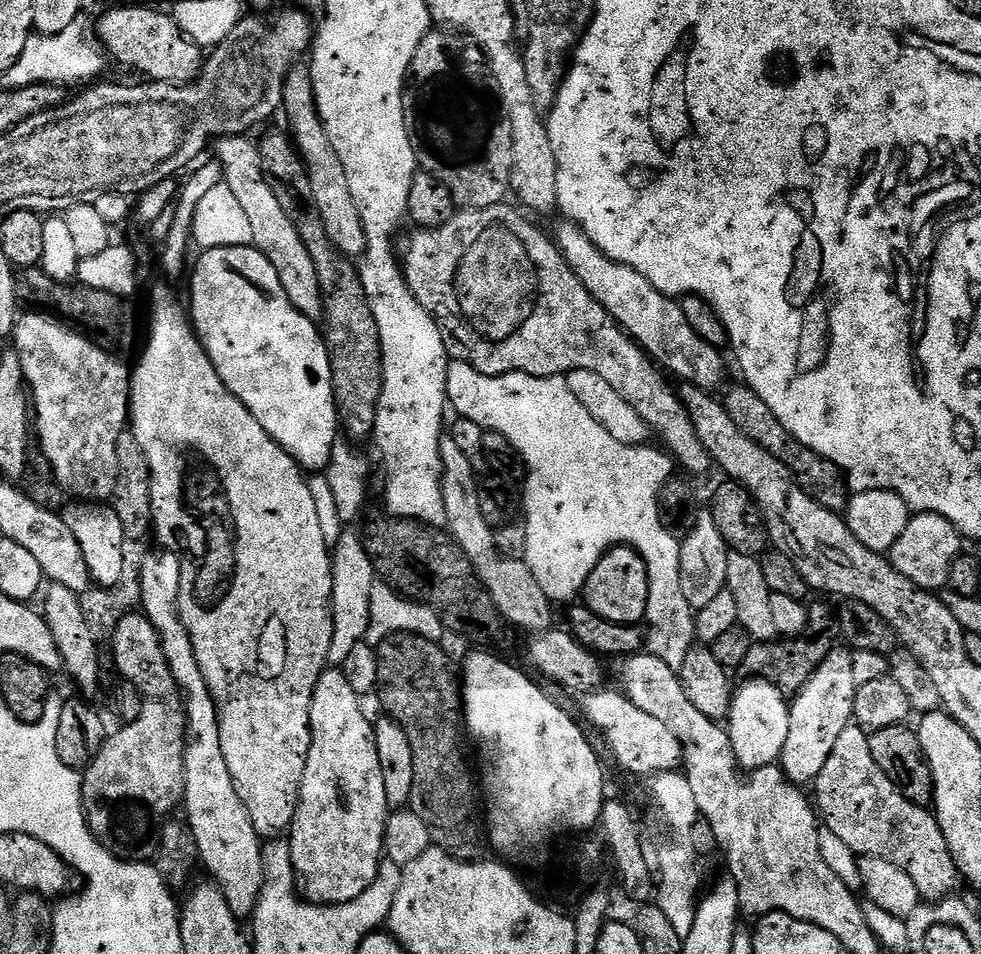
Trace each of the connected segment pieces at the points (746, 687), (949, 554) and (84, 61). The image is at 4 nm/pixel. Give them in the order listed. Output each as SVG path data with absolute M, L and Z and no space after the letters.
M748 678L743 681L745 684L735 689L732 697L732 708L726 717L728 737L732 743L732 749L736 755L736 763L741 769L751 770L770 766L779 761L782 750L786 746L786 738L790 738L790 704L783 692L771 680L759 678Z
M921 512L909 519L906 530L902 530L902 538L894 542L890 559L898 574L910 578L910 582L914 582L924 591L935 593L940 590L936 588L948 588L950 566L962 554L960 543L961 534L949 520L933 512Z
M81 18L70 22L66 30L53 36L33 34L26 42L26 50L22 50L18 62L14 62L14 66L10 66L10 70L3 73L2 80L8 83L5 85L9 89L35 84L69 86L68 84L76 84L79 80L94 79L103 70L106 56L86 20Z

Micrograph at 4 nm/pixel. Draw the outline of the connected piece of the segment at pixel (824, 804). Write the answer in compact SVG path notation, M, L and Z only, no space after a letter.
M849 726L842 730L838 742L834 742L834 750L830 750L830 758L826 758L826 766L822 766L814 782L814 804L823 827L838 834L857 857L886 858L898 870L906 870L925 901L951 897L956 884L961 883L960 872L935 815L928 808L907 800L894 781L878 770L878 762L870 754L868 738L865 729Z

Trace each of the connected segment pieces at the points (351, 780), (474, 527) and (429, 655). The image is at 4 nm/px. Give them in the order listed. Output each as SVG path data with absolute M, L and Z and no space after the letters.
M326 670L318 678L310 706L310 754L306 758L306 774L298 810L287 837L292 855L292 870L303 899L313 904L345 904L362 894L374 882L384 856L384 831L390 815L386 802L386 785L382 782L382 762L378 762L378 746L373 721L364 713L362 698L346 682L343 670Z
M445 438L440 442L442 454L442 470L444 471L444 501L446 502L446 528L460 549L470 558L476 567L476 575L481 584L494 598L494 606L500 611L509 625L525 628L531 634L543 634L553 627L553 601L538 586L538 578L528 569L524 560L506 558L496 548L496 533L482 518L482 506L478 506L478 469L470 466L465 452L453 442Z
M396 632L375 645L378 658L378 697L385 708L387 719L398 722L410 738L410 750L414 750L414 790L410 801L410 811L418 814L430 830L433 845L450 854L455 860L472 862L477 859L482 844L482 824L476 821L476 800L478 804L478 784L472 781L472 768L464 757L466 725L462 707L462 676L452 665L452 660L440 649L434 640L427 640L418 634Z

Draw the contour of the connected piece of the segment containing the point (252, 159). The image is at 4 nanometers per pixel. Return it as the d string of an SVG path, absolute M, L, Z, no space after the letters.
M226 136L221 137L214 146L215 159L221 164L224 183L230 186L239 206L246 213L246 218L253 227L253 247L274 266L282 282L284 295L292 305L307 316L315 317L316 304L323 303L323 287L318 276L314 260L306 249L305 243L299 237L297 228L286 216L286 212L278 203L270 184L262 170L262 160L259 147L249 137Z

